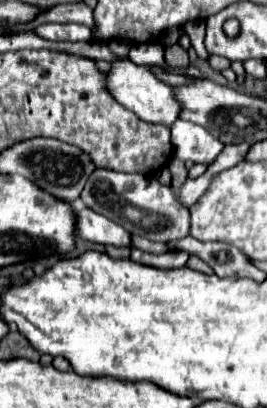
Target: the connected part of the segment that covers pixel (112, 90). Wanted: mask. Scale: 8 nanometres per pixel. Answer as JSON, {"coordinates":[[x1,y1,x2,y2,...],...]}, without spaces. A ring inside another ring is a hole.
{"coordinates":[[115,60,115,62,111,62,109,72,105,72,105,88,121,106,129,108,131,112,135,112,145,122,171,126,173,120,177,120,179,104,177,104,177,100,173,100,171,86,159,82,145,66,137,66,131,60]]}

